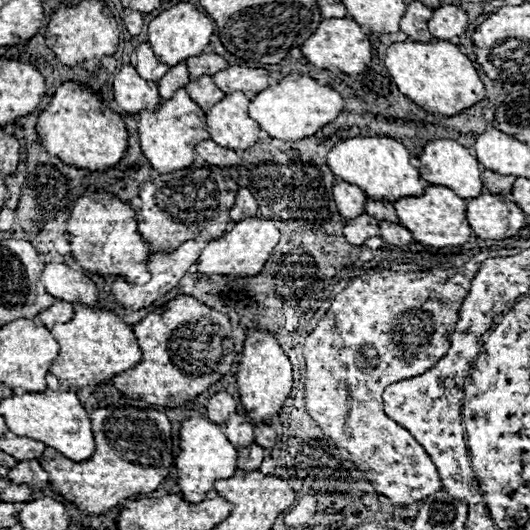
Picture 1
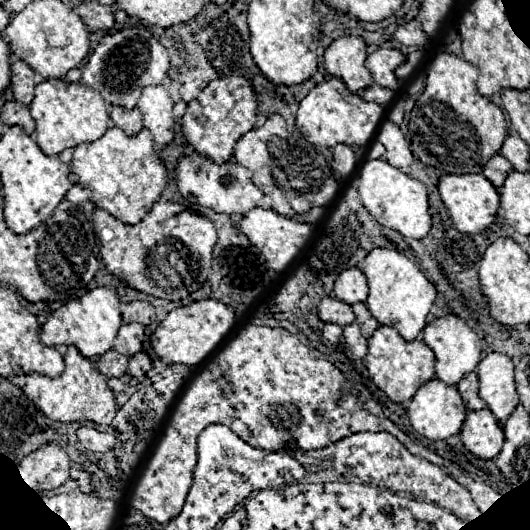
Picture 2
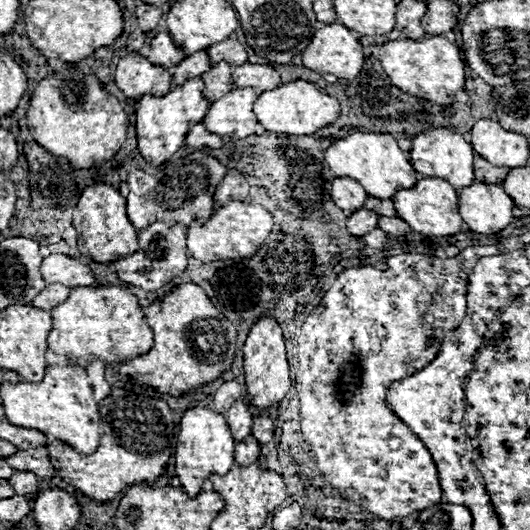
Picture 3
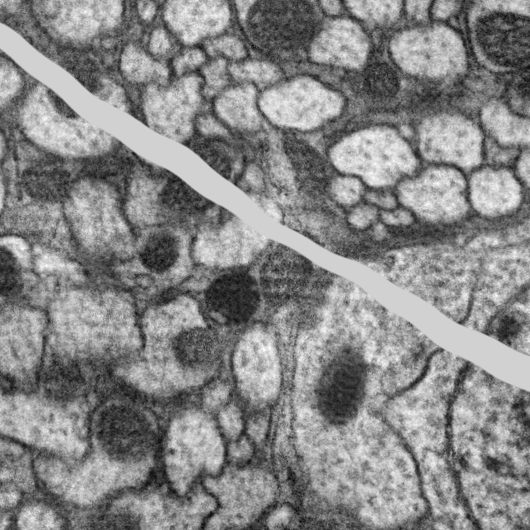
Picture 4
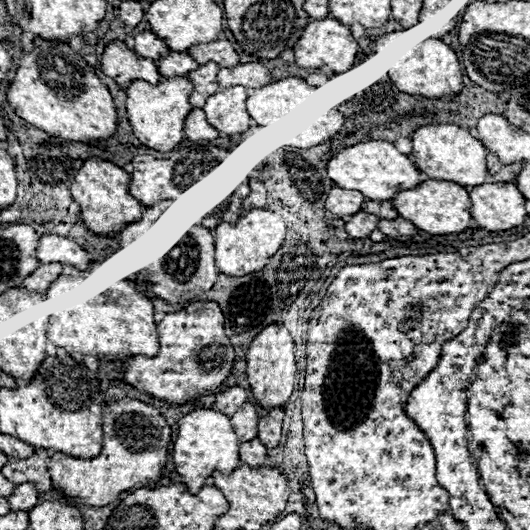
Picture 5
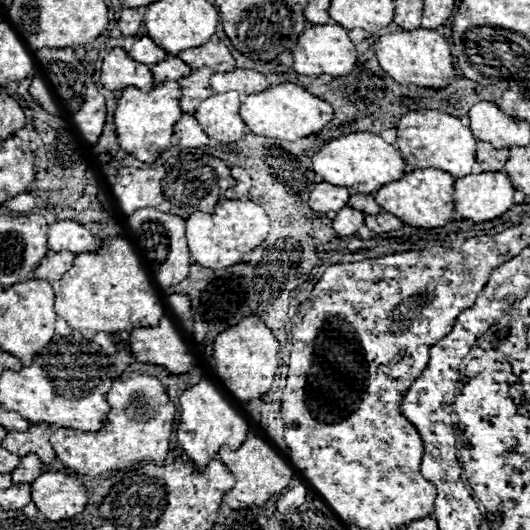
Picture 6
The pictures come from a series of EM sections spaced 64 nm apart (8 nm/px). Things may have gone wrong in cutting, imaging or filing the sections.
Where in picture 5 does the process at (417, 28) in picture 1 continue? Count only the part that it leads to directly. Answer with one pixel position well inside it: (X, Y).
(407, 6)

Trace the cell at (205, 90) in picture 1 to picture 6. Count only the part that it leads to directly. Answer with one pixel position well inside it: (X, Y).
(196, 88)

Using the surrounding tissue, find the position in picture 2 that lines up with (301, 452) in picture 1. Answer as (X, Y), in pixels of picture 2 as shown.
(145, 408)

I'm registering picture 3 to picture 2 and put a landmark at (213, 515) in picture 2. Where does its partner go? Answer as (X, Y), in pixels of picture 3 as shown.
(460, 448)

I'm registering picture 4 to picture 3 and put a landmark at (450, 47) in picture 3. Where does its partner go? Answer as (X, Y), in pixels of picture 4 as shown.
(456, 36)

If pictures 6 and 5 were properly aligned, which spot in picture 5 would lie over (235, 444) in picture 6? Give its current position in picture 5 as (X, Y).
(226, 465)

